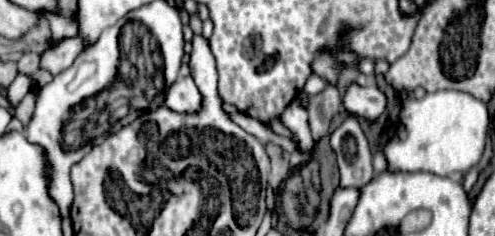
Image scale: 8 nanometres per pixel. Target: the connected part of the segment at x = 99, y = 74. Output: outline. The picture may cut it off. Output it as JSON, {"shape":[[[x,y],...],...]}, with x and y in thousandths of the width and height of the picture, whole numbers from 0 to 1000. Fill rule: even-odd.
{"shape":[[[236,93],[232,110],[208,127],[196,186],[180,195],[143,288],[115,314],[95,364],[79,373],[75,449],[63,492],[63,517],[55,525],[55,593],[67,610],[83,610],[95,644],[95,678],[107,712],[99,831],[115,856],[123,915],[139,915],[143,864],[147,864],[147,780],[139,763],[139,729],[156,678],[164,678],[188,619],[192,593],[212,585],[216,568],[244,551],[253,525],[265,525],[277,508],[289,475],[265,466],[248,508],[232,508],[228,525],[196,525],[200,508],[168,508],[168,432],[184,407],[196,407],[208,373],[220,373],[232,339],[236,288],[240,288],[240,127],[248,93]]]}

